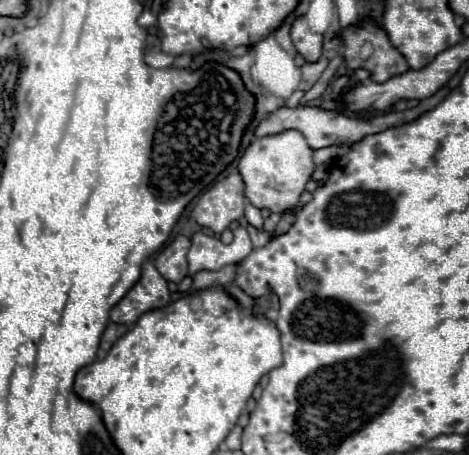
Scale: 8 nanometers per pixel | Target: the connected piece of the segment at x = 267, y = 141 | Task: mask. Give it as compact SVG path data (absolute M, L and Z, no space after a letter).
M284 130L280 134L264 136L264 138L250 142L250 146L244 150L238 162L238 172L242 174L242 180L244 180L244 194L256 208L260 210L266 208L270 212L284 212L286 208L294 208L298 204L300 194L304 192L304 186L314 172L312 148L308 146L308 142L304 142L304 136L298 130Z

